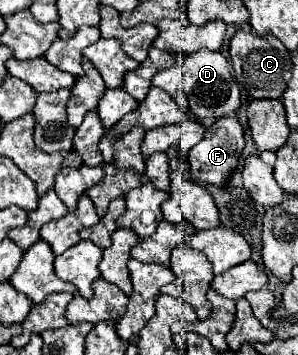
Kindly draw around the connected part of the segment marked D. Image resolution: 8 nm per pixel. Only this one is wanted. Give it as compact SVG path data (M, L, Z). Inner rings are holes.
M198 50L196 54L190 54L182 64L176 64L164 72L160 72L154 80L154 86L162 88L170 96L176 96L178 92L184 92L190 104L190 112L198 120L206 118L222 118L228 114L234 114L240 108L240 90L238 84L232 78L230 62L220 54L212 54L210 50Z

